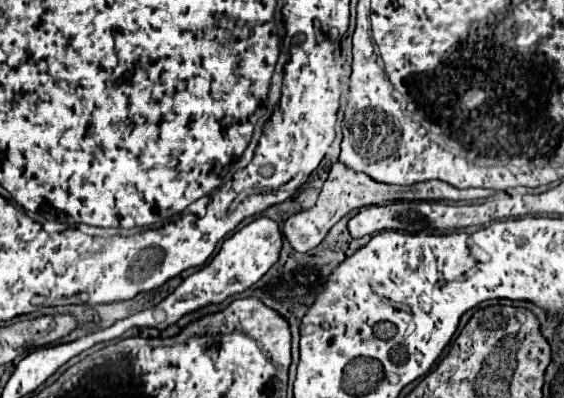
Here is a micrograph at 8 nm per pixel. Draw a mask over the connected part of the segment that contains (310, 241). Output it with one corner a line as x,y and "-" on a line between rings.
334,163
330,169
330,175
322,187
322,193
318,197
316,207
296,213
292,217
286,219
282,233
288,239
288,243
294,250
300,253
306,253
310,249
314,249
330,231
332,225
336,225
344,215
360,209
360,207
368,207
368,205
378,205
378,203
388,203
388,201
408,201
408,199
424,199
424,201
476,201
476,199
488,199
492,195
496,195
498,191
494,189
458,189
452,187
448,183
442,181
424,181
424,183
416,183
416,185
408,185
408,187
398,187
398,185
384,185
378,181
372,181
368,175
364,173
356,173
348,167
344,167
342,163

